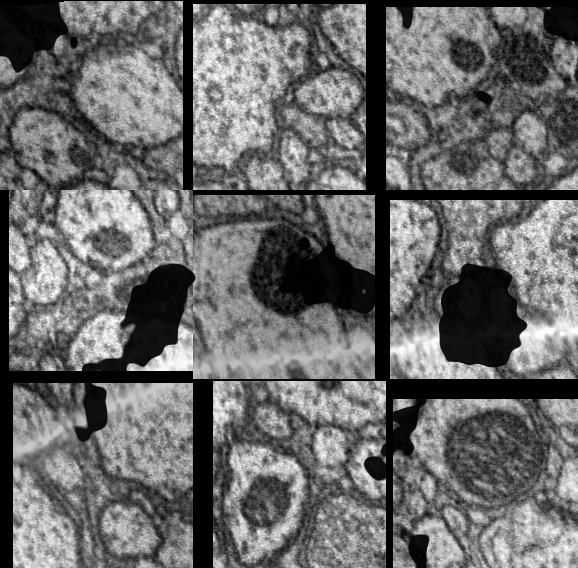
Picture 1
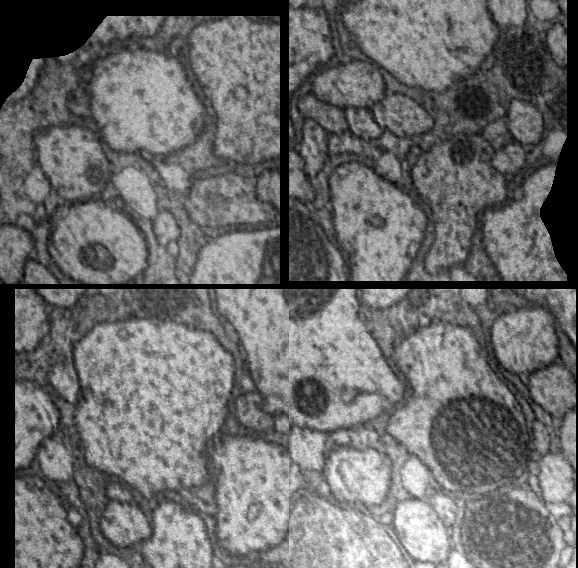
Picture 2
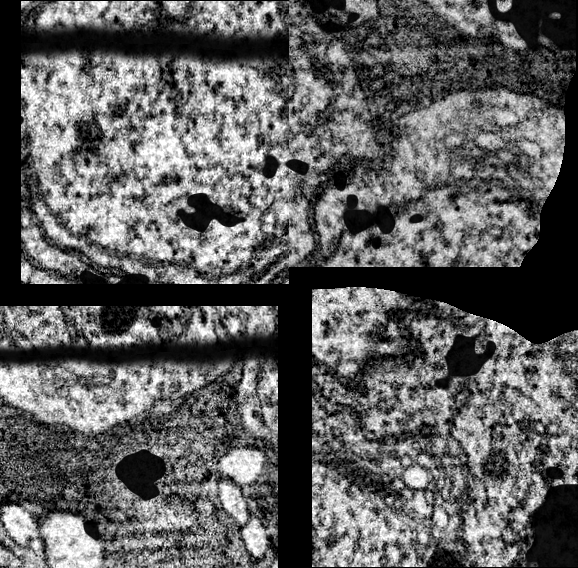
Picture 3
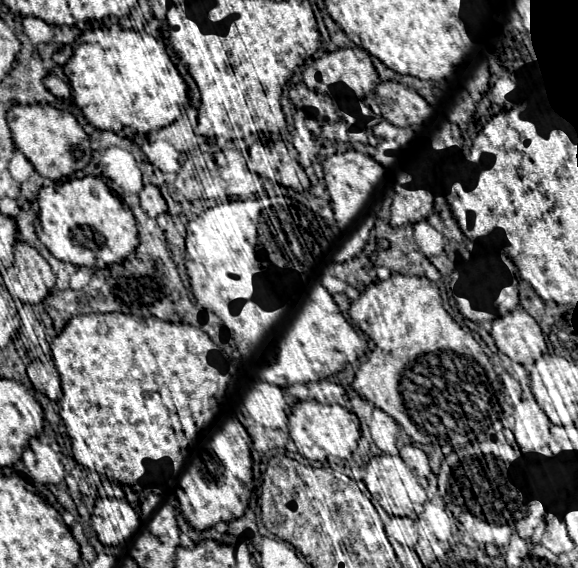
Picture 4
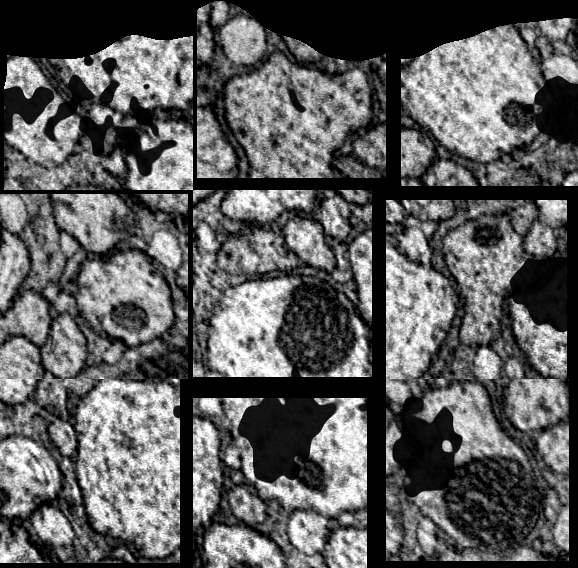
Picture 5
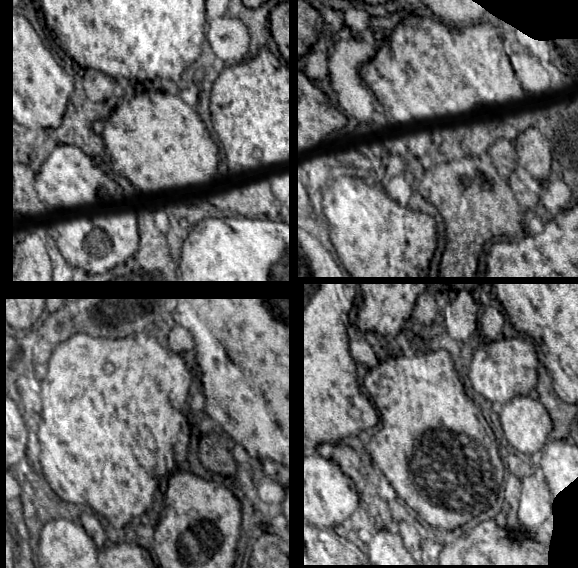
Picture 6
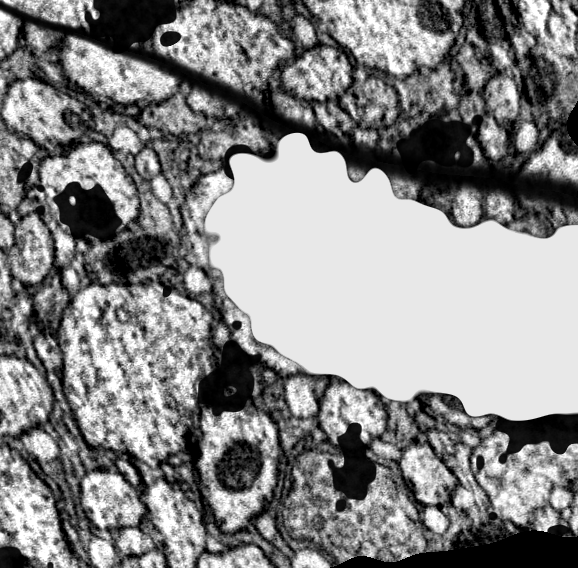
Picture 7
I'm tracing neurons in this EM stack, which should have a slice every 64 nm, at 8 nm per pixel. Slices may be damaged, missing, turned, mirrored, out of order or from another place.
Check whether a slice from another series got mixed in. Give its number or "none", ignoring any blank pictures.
3

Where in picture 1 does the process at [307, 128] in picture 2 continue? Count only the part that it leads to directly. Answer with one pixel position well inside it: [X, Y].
[293, 151]

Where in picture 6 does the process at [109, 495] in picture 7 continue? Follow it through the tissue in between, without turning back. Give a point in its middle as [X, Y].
[68, 556]

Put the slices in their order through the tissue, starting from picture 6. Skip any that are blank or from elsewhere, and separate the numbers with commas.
6, 7, 1, 5, 4, 2

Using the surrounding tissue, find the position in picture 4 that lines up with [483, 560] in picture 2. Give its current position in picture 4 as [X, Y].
[463, 514]

